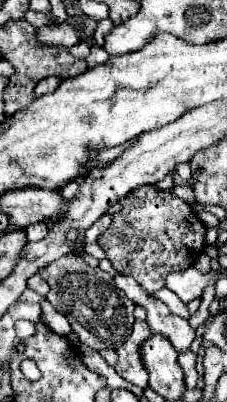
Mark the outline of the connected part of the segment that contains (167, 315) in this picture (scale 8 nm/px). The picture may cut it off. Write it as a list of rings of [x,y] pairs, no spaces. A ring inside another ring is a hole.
[[[117,275],[115,285],[121,291],[125,291],[125,295],[135,305],[139,305],[147,311],[147,325],[153,333],[165,335],[177,351],[187,351],[189,349],[189,345],[195,339],[195,331],[189,327],[187,319],[173,315],[163,301],[159,301],[151,293],[143,291],[143,287],[139,287],[139,283],[133,277]]]

